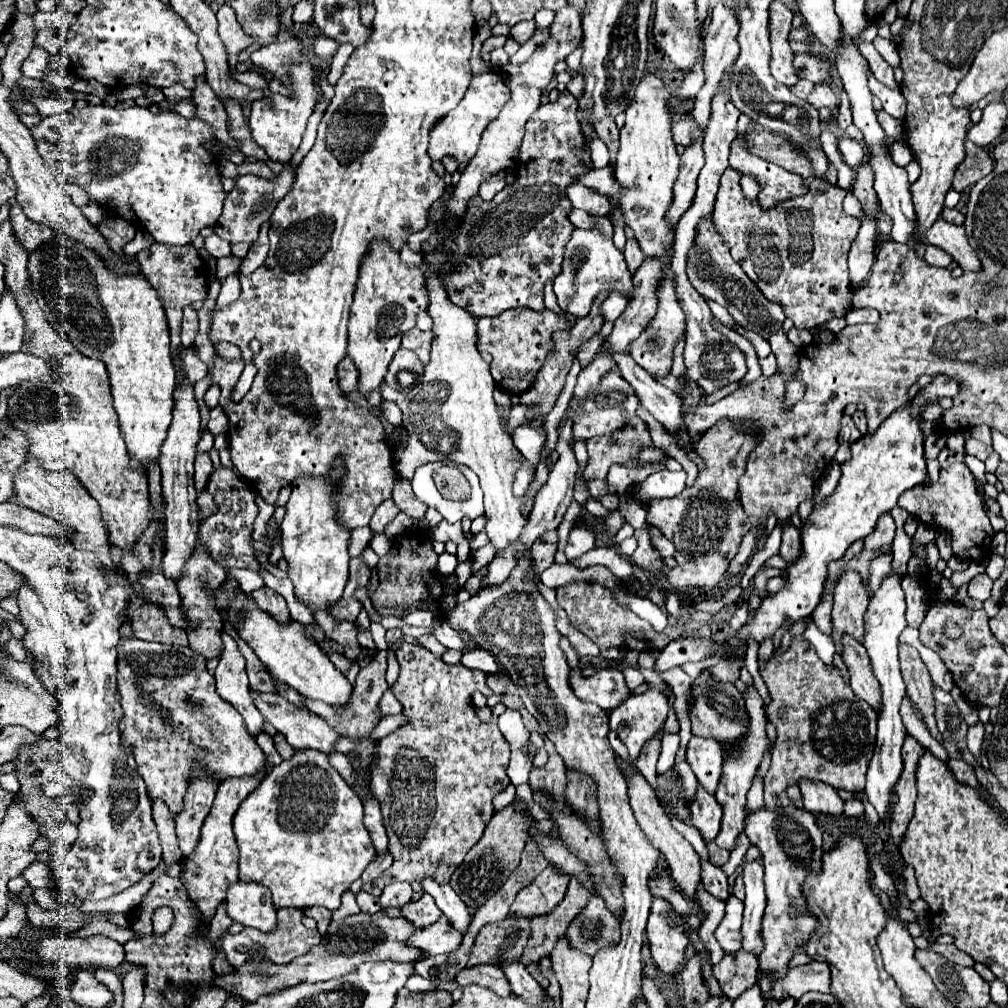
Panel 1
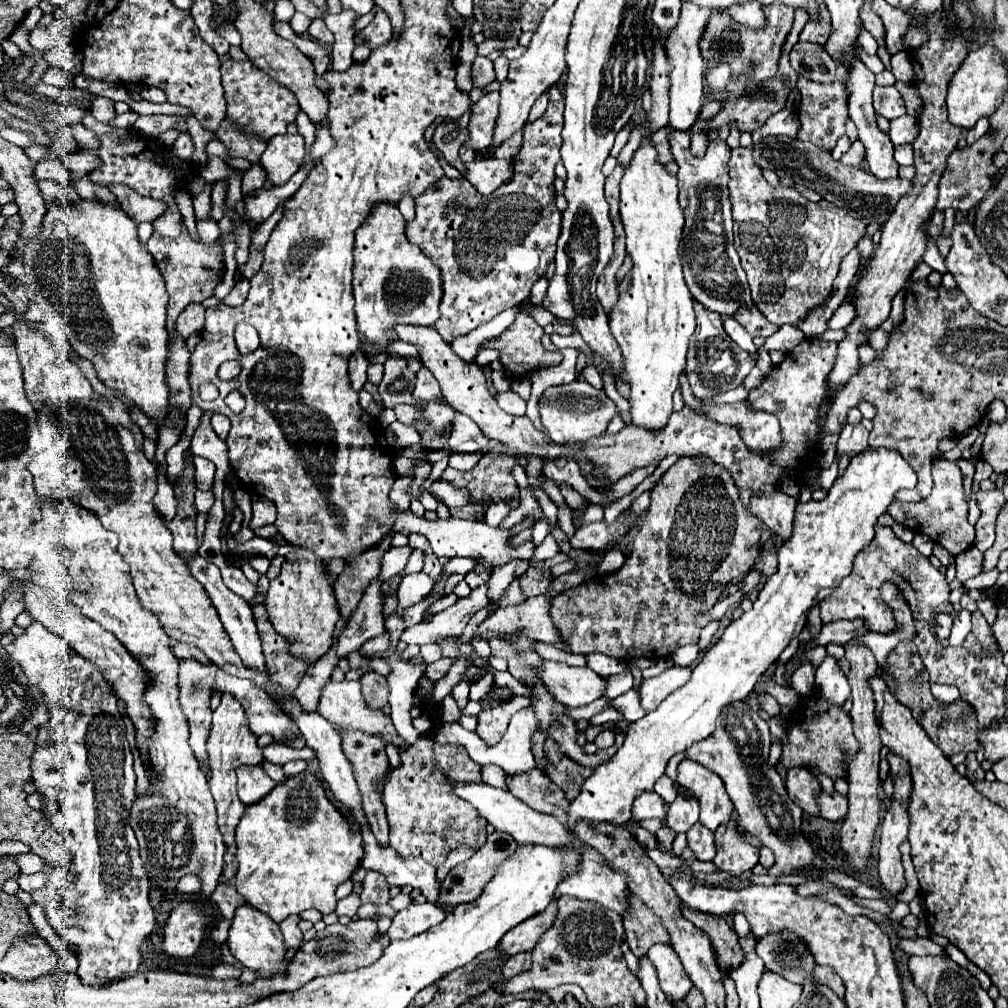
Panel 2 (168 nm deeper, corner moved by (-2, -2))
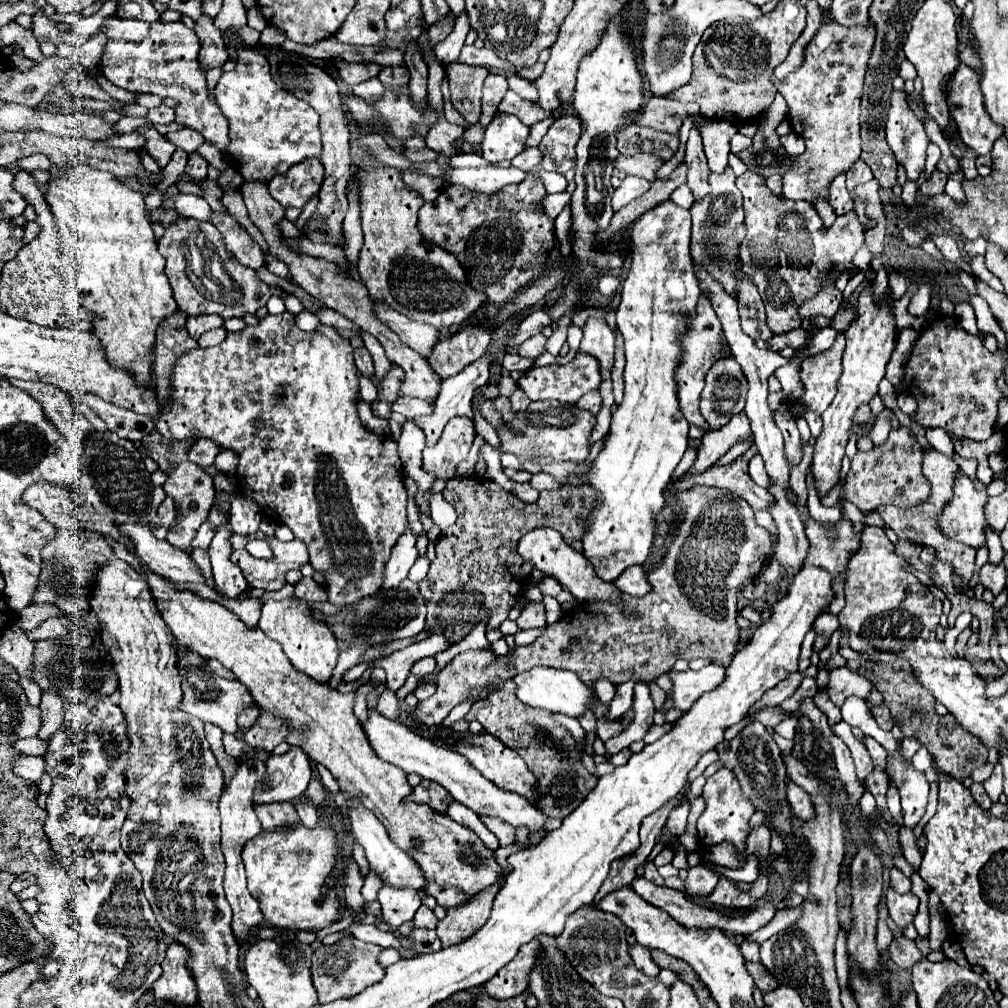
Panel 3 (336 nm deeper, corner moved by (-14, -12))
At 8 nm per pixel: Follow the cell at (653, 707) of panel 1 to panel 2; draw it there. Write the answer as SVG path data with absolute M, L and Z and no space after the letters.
M672 667L652 679L646 679L640 687L640 705L644 711L656 709L672 691L682 687L690 679L690 667Z

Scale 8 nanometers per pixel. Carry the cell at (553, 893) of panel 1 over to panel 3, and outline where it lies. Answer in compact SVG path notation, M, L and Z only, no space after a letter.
M536 939L522 945L516 957L490 981L484 983L486 993L496 1001L512 999L524 993L528 985L528 969L532 969L532 961L536 961L536 949L540 949L540 945L536 945Z

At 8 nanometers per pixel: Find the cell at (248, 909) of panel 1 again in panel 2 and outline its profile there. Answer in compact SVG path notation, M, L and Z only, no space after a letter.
M244 903L242 907L236 907L236 911L234 911L228 945L230 945L232 955L244 967L258 971L260 977L272 977L276 973L286 971L286 963L282 961L284 953L286 953L286 945L284 945L284 939L282 939L280 925L274 923L266 913L262 913L260 909L252 907L248 903Z

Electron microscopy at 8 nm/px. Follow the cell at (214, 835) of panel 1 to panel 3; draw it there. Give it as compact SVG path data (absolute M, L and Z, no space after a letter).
M176 943L168 945L166 959L162 963L162 975L152 985L156 999L170 1001L178 1007L196 1005L196 985L184 965L186 959L188 959L188 951L182 945L176 945Z

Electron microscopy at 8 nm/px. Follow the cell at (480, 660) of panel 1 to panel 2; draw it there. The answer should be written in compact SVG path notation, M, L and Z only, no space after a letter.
M444 657L444 659L436 661L436 663L432 663L432 665L428 667L428 677L442 679L442 677L450 671L450 667L452 667L452 663L454 663L454 661L456 661L456 659L448 659L448 657Z

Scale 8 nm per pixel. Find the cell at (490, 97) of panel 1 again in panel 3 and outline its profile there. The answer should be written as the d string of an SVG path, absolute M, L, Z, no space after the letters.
M496 115L486 127L482 141L482 157L490 163L510 161L526 149L526 127L516 115Z

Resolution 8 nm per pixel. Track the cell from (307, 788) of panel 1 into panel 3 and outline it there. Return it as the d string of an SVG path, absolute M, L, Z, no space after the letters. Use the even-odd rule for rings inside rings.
M326 817L318 819L318 827L306 829L300 823L300 829L296 833L260 833L256 841L250 841L244 847L242 853L244 867L246 867L246 879L248 879L248 891L250 895L260 903L260 911L268 925L276 929L290 929L290 931L300 931L300 929L322 929L328 925L334 925L340 917L340 905L336 899L334 891L324 891L324 881L328 873L334 867L336 861L336 833ZM320 897L326 897L322 905L316 905Z

